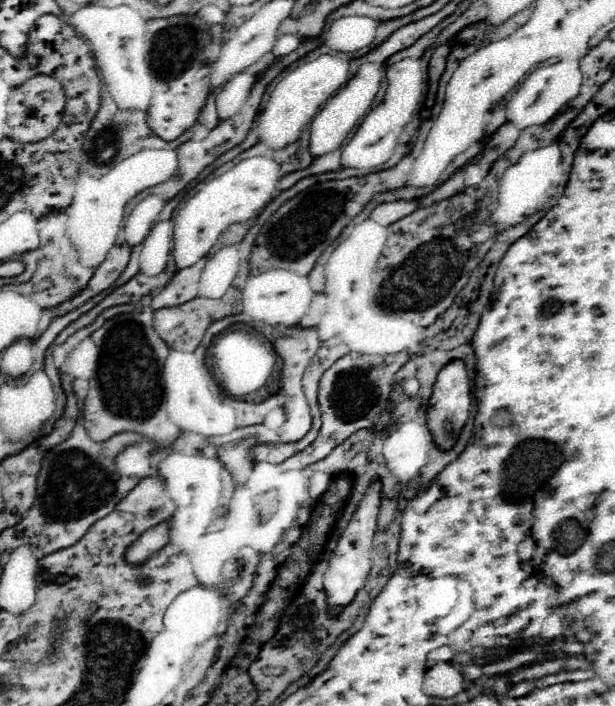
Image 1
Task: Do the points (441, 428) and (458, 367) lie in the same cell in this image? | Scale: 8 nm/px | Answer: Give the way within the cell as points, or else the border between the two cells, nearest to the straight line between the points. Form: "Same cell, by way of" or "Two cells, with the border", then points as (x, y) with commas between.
Same cell, by way of (439, 426), (454, 392)

